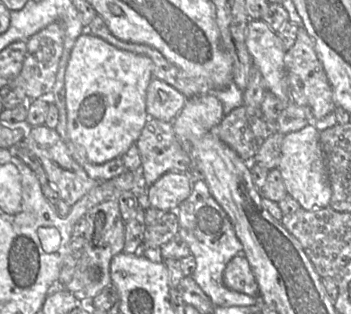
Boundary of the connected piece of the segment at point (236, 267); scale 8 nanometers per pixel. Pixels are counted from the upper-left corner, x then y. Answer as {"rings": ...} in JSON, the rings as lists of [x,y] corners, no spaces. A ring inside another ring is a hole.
{"rings":[[[244,254],[236,255],[223,273],[224,285],[234,291],[260,298],[260,291],[252,268]]]}

